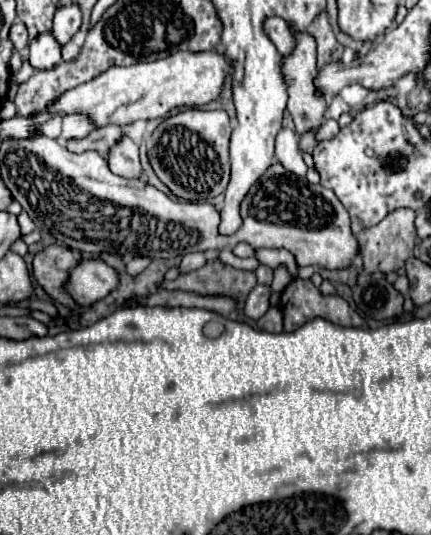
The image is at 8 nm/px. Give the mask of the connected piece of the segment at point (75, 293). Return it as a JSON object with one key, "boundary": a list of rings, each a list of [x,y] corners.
{"boundary":[[[92,258],[84,260],[76,270],[72,270],[66,288],[78,304],[88,306],[108,296],[116,288],[116,284],[118,284],[116,270]]]}

